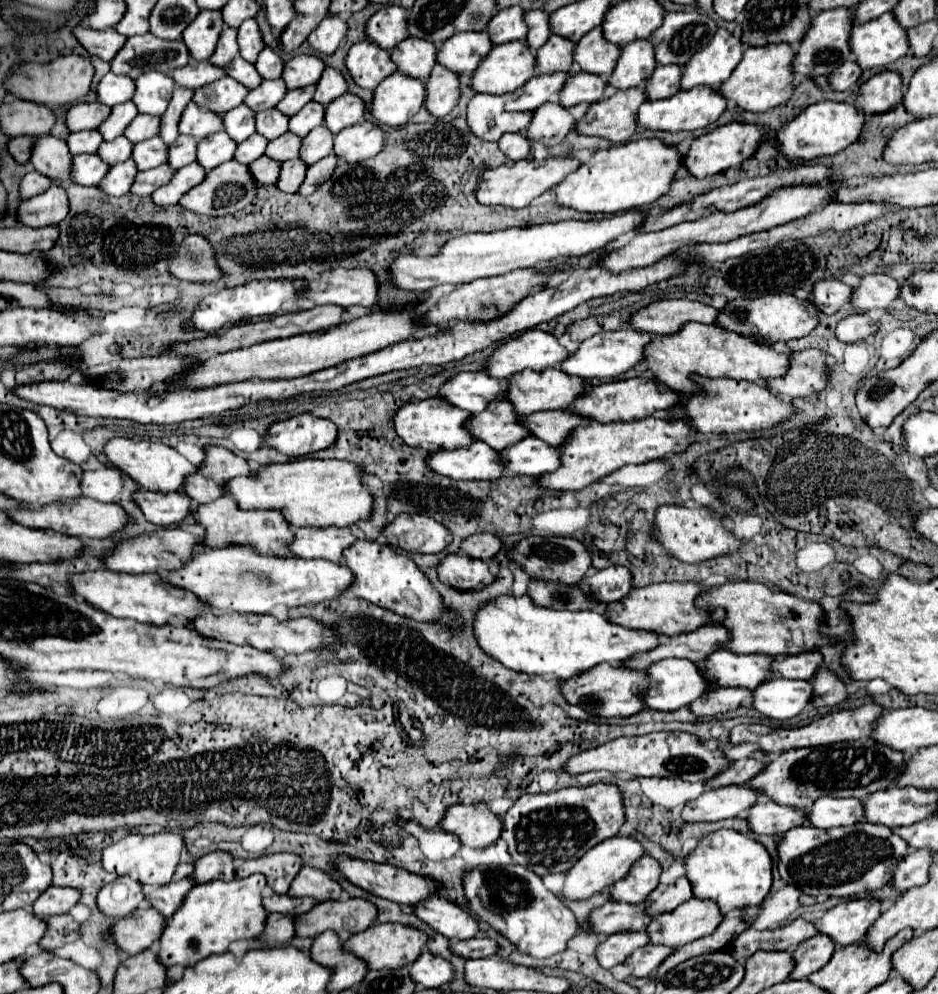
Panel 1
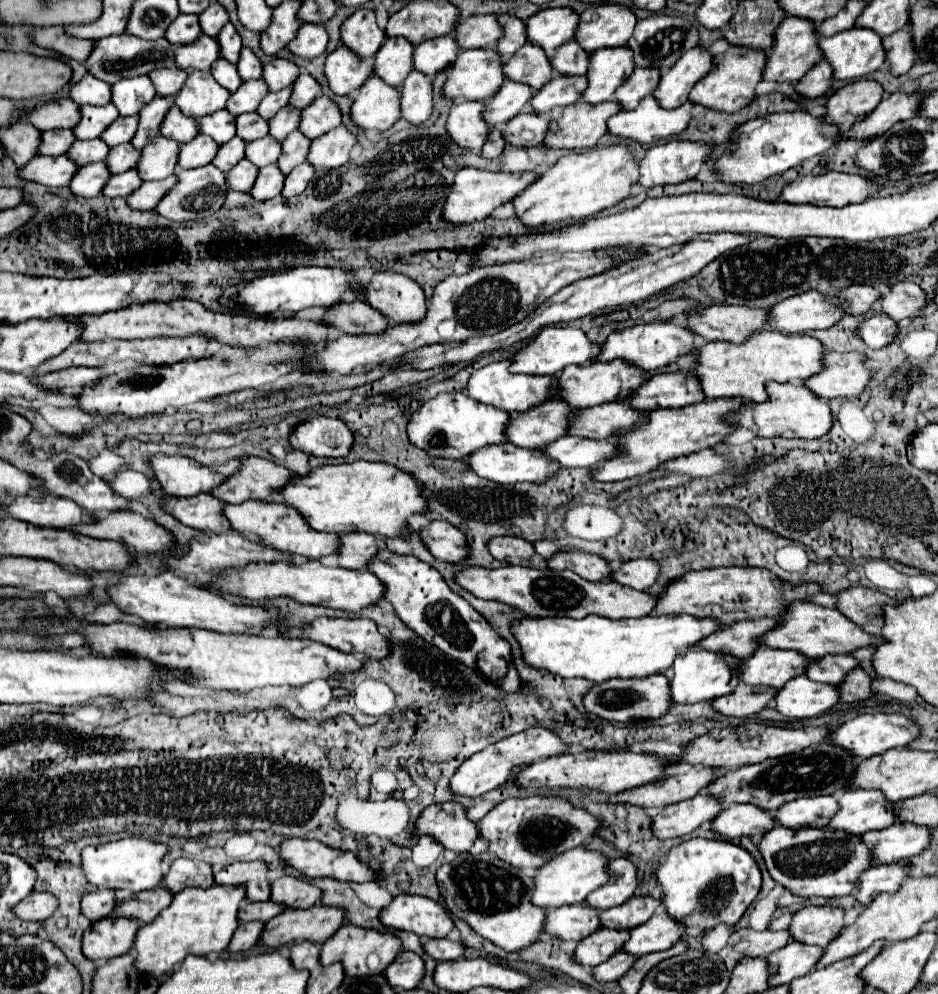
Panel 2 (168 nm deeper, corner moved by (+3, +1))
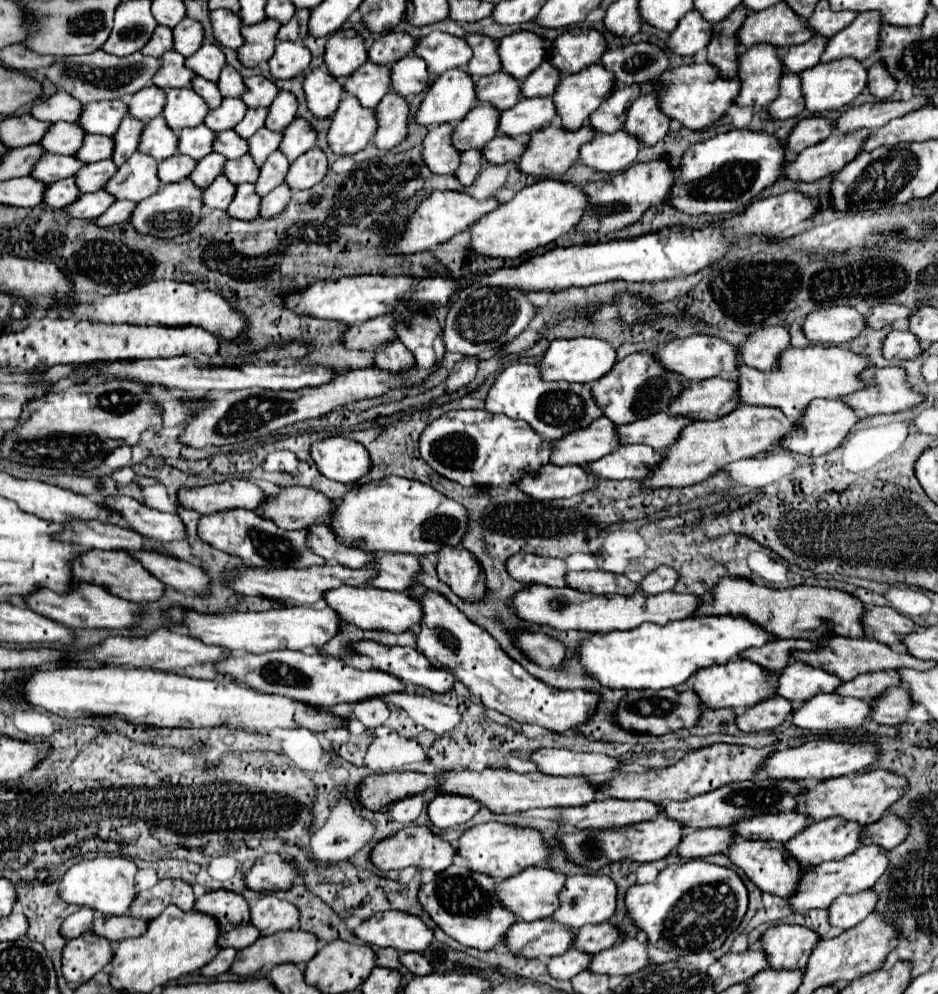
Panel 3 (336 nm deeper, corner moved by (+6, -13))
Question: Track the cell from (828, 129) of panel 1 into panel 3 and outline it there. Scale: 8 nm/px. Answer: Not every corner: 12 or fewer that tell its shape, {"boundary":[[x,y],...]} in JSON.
{"boundary":[[730,130],[682,158],[670,202],[742,212],[782,178],[774,134]]}

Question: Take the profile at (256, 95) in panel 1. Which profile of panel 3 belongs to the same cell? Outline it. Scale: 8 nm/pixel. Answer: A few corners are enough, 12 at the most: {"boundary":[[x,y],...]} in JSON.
{"boundary":[[224,98],[204,124],[214,132],[234,128],[248,112],[242,98]]}

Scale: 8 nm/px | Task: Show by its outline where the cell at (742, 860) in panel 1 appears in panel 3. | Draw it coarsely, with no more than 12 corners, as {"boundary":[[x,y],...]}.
{"boundary":[[694,860],[632,886],[648,942],[716,950],[748,910],[734,870]]}

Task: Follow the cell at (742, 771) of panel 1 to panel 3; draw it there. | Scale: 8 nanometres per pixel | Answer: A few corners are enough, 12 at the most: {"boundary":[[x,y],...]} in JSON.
{"boundary":[[602,798],[564,808],[562,824],[606,828],[662,812],[650,800]]}

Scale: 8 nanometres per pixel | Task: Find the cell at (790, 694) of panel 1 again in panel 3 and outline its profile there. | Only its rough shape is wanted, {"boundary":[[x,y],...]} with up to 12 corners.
{"boundary":[[816,694],[790,712],[802,730],[862,726],[870,704]]}

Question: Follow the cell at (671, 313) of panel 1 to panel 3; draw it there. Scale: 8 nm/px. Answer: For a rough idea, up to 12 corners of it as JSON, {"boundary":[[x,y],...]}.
{"boundary":[[768,326],[738,344],[742,364],[774,370],[790,346],[782,326]]}

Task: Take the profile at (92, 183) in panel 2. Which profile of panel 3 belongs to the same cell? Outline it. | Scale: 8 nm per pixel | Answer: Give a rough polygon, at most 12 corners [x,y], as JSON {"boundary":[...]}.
{"boundary":[[64,178],[46,188],[44,202],[66,208],[80,198],[76,178]]}

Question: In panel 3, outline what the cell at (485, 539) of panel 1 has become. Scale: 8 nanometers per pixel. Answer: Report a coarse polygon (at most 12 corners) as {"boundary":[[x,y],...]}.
{"boundary":[[514,554],[508,574],[522,584],[564,586],[556,558]]}

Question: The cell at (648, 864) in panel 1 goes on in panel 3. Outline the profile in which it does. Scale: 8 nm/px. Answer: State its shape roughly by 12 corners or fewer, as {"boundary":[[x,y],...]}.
{"boundary":[[570,876],[554,920],[570,930],[608,922],[616,882]]}

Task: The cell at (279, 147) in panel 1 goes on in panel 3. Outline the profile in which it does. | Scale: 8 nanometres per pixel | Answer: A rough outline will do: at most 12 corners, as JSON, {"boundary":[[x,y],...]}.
{"boundary":[[250,154],[228,160],[224,176],[234,182],[256,182],[260,168]]}

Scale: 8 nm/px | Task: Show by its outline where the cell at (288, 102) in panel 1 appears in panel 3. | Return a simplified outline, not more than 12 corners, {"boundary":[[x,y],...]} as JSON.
{"boundary":[[268,108],[248,110],[234,128],[242,138],[256,134],[268,118]]}

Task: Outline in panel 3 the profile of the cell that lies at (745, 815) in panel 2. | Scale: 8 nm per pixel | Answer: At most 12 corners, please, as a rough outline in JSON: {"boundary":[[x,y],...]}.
{"boundary":[[722,828],[690,830],[680,856],[704,858],[726,852],[736,834]]}

